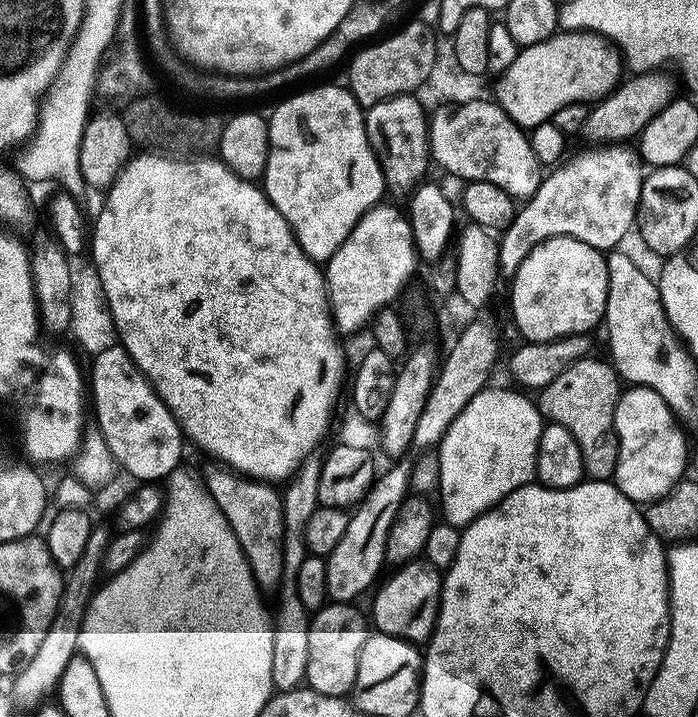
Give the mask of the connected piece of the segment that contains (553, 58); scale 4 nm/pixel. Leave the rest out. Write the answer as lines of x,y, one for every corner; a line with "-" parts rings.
560,30
548,39
521,47
505,72
499,73
494,100
524,130
551,121
562,106
595,102
621,83
622,56
611,40
587,30

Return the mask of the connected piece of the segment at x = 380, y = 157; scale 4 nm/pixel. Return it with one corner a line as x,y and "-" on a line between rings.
412,94
391,96
371,105
364,112
364,125
372,153
384,172
387,191
396,196
409,193
421,179
419,177
430,167
428,144
429,113

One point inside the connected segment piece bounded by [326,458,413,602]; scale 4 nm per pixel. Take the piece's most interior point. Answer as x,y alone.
352,567

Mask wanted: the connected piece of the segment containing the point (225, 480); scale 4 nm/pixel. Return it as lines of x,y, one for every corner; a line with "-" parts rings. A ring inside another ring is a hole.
227,466
215,467
210,469
208,473
203,473
202,483
214,498
214,502
218,502
218,510
222,510
226,522
230,522
230,530
234,530
257,584
264,590
275,589
279,585
283,574
283,495
279,491
276,493
272,489
275,487
271,483
241,474

